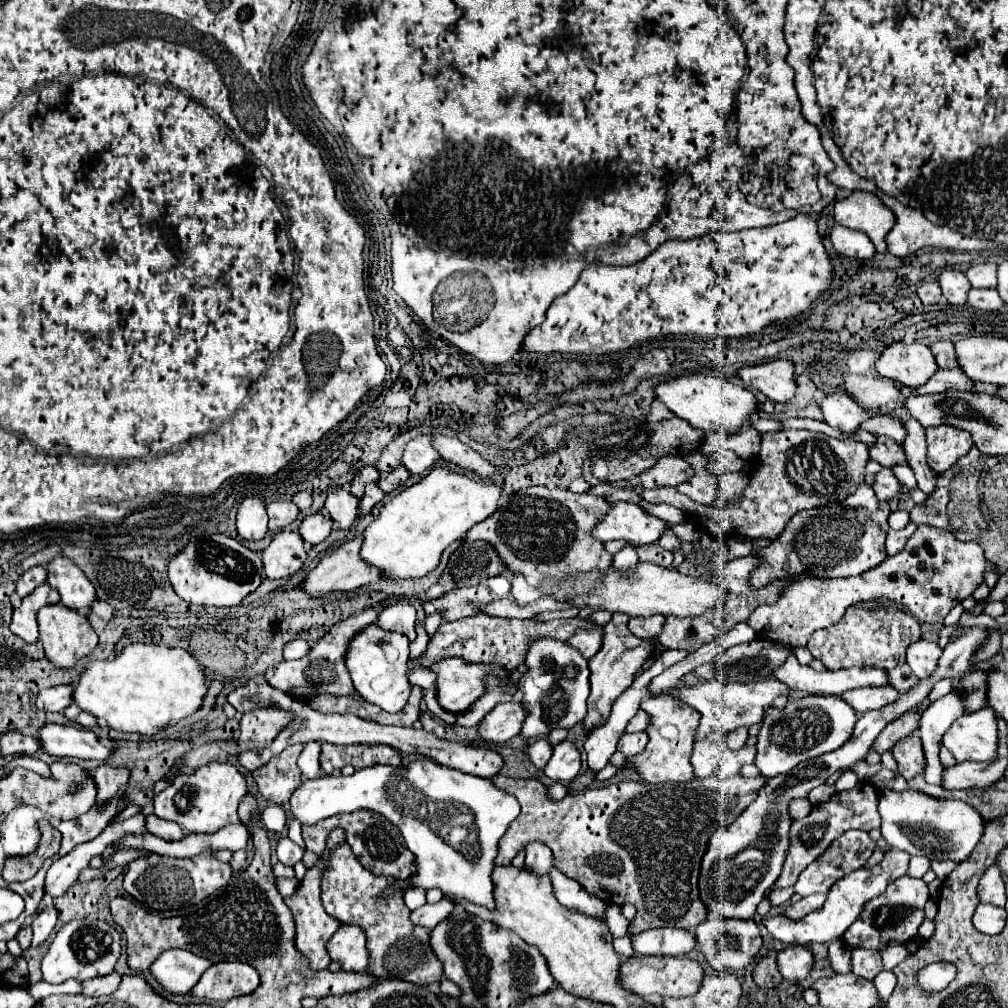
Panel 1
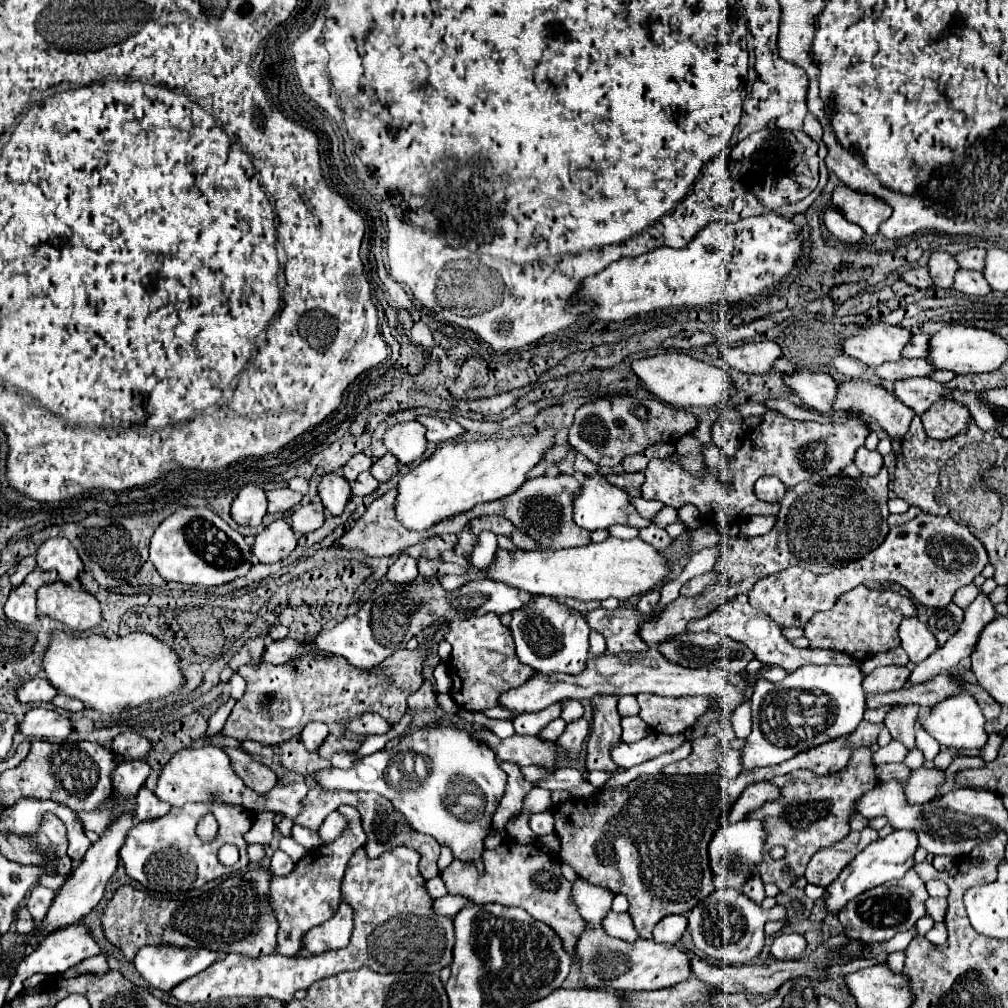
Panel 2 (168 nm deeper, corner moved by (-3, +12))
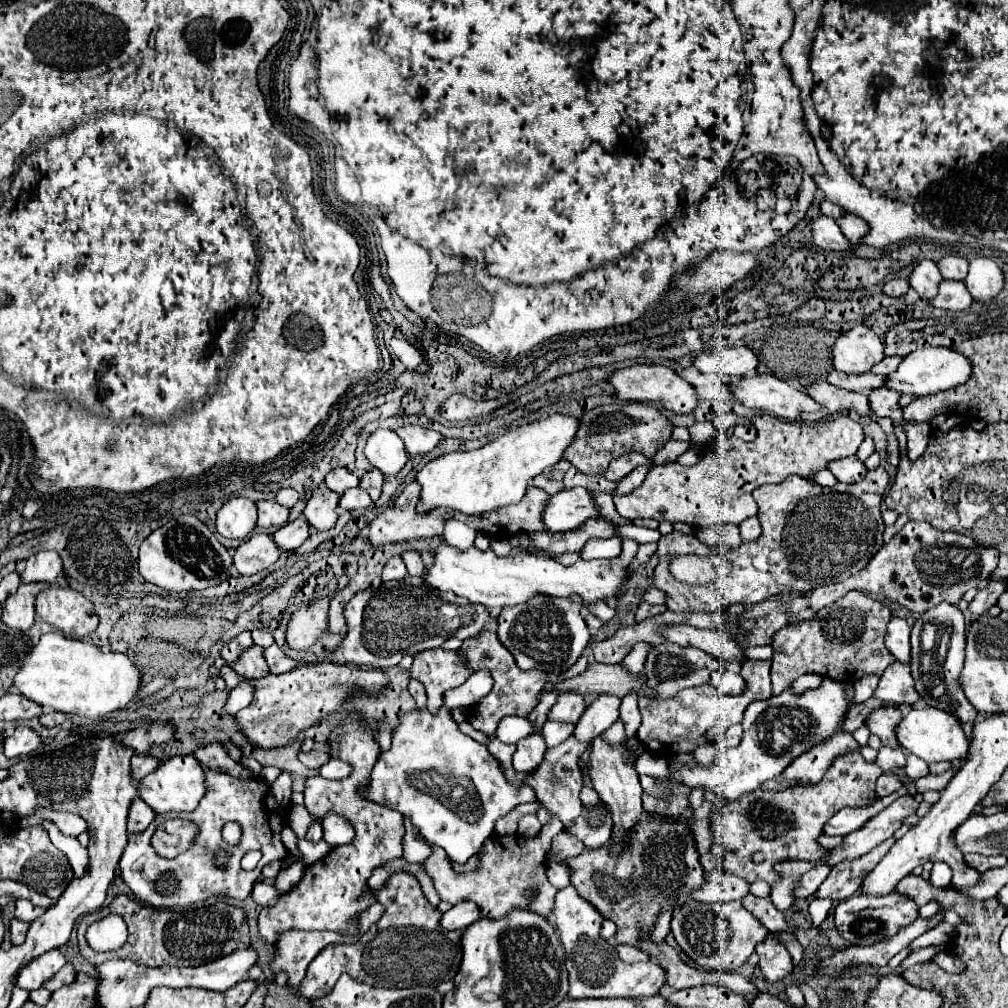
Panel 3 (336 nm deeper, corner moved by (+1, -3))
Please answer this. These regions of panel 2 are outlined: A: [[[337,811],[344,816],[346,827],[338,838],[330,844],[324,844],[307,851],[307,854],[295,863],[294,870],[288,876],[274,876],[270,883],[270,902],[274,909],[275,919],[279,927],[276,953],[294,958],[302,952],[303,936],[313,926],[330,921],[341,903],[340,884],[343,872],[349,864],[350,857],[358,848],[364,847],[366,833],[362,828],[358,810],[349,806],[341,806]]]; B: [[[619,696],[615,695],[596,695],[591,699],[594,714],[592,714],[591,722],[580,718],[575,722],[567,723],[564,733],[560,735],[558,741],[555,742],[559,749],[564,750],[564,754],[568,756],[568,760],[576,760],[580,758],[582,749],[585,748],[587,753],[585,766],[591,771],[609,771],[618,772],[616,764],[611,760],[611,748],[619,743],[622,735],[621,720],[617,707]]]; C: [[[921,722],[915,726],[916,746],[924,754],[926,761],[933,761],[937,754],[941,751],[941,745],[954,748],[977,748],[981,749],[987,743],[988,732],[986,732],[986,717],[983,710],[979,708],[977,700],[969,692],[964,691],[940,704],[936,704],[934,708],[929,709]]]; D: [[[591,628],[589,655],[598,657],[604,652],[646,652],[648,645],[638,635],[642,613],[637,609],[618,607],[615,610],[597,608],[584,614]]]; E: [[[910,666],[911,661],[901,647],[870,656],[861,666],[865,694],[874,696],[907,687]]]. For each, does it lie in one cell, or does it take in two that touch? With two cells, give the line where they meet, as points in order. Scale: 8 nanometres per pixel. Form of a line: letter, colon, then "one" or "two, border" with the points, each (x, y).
A: one
B: two, border (590, 722), (588, 735), (584, 743), (585, 747)
C: two, border (921, 721), (922, 726), (941, 744)
D: two, border (591, 630), (594, 629), (603, 636), (607, 650)
E: two, border (909, 667), (889, 664), (876, 667), (863, 675)

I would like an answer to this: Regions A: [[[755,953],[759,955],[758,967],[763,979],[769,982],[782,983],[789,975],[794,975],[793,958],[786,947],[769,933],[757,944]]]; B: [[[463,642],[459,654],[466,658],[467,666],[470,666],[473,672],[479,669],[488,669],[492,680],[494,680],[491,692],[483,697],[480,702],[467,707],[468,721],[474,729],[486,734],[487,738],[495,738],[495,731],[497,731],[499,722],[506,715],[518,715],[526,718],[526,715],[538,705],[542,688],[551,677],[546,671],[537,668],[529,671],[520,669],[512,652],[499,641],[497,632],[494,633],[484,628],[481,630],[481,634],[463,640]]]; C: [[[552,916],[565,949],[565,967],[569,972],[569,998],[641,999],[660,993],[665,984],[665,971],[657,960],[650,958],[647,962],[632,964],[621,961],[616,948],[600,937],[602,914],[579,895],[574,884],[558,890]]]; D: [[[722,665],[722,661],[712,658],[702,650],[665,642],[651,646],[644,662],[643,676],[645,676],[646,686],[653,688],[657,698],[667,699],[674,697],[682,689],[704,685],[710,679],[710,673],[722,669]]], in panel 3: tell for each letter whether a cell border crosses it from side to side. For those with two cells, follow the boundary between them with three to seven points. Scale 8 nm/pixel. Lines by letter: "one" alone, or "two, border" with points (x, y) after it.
A: one
B: one
C: one
D: one

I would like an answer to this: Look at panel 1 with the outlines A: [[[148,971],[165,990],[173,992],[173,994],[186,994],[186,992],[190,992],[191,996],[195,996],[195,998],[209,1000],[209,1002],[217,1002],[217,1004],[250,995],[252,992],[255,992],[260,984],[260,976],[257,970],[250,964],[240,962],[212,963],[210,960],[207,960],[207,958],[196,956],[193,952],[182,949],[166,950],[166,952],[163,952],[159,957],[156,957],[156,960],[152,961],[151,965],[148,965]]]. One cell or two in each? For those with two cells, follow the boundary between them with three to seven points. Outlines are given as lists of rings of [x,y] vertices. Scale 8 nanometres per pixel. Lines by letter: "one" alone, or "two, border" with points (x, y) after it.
A: two, border (212, 963), (200, 977), (190, 991)

